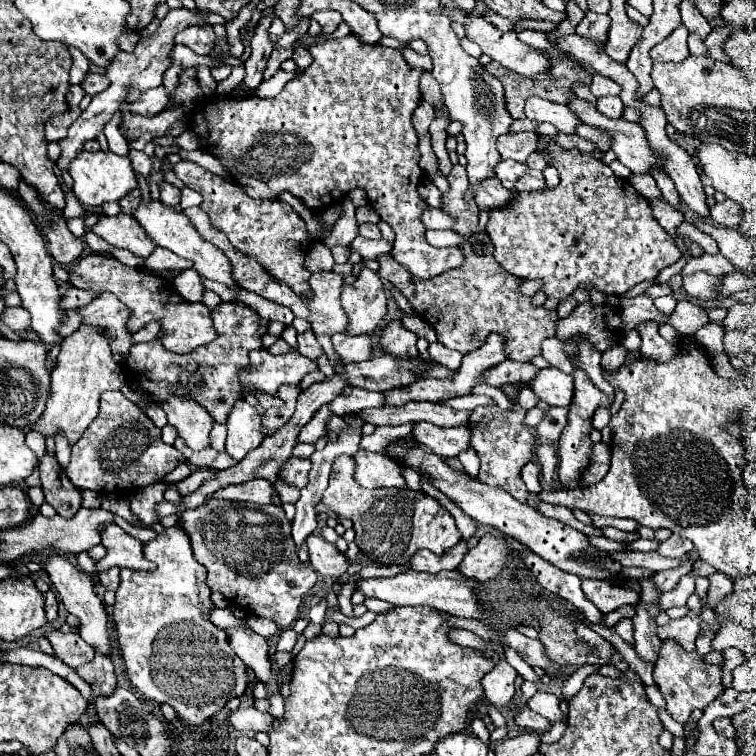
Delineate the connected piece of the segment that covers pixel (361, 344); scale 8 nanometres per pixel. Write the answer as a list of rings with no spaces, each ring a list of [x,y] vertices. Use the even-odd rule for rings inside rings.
[[[345,332],[341,334],[333,334],[333,348],[339,354],[341,364],[351,364],[351,362],[363,362],[369,360],[371,354],[371,334],[365,336],[349,336]]]

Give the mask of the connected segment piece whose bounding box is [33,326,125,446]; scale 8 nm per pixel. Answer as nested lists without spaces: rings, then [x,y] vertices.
[[[79,328],[71,336],[67,336],[61,344],[61,352],[57,356],[57,368],[51,374],[51,396],[47,400],[45,412],[35,422],[33,430],[43,434],[45,438],[57,436],[59,432],[73,446],[99,410],[99,396],[105,390],[119,390],[125,384],[125,374],[121,368],[113,364],[109,344],[105,344],[105,336],[97,336],[93,328]]]

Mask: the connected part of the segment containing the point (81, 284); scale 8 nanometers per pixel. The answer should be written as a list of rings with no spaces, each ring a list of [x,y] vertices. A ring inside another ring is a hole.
[[[91,254],[87,258],[81,258],[77,264],[73,264],[69,278],[75,288],[91,290],[97,294],[103,294],[103,292],[115,294],[131,310],[131,316],[127,320],[127,330],[131,334],[145,328],[151,320],[159,322],[161,330],[159,330],[157,340],[161,340],[161,344],[169,352],[189,354],[195,348],[209,344],[217,338],[217,332],[215,332],[213,320],[211,320],[211,310],[203,302],[187,302],[175,290],[173,280],[155,276],[153,272],[149,272],[145,268],[125,266],[109,254]]]

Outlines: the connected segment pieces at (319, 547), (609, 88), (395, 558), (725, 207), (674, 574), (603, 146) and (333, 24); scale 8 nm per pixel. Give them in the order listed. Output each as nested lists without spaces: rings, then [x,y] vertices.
[[[315,534],[307,538],[307,546],[309,546],[309,564],[321,576],[335,578],[347,572],[349,560],[343,552],[337,550],[337,546],[325,542],[321,536]]]
[[[593,74],[593,82],[591,82],[591,92],[595,98],[601,96],[617,96],[621,92],[621,86],[615,84],[611,78],[605,78],[601,74]]]
[[[341,456],[333,462],[323,504],[353,522],[353,530],[357,534],[355,544],[373,562],[383,566],[407,564],[421,548],[441,556],[461,540],[453,516],[435,498],[409,488],[361,488],[353,480],[353,468],[355,464],[349,456]]]
[[[725,200],[721,204],[711,206],[711,222],[723,228],[737,228],[741,222],[741,204],[733,202],[733,200]]]
[[[683,564],[681,568],[675,568],[675,570],[667,570],[667,572],[655,574],[655,576],[653,576],[653,582],[655,582],[655,586],[657,586],[661,592],[667,592],[667,590],[673,590],[673,588],[677,586],[679,578],[685,576],[685,574],[689,574],[689,572],[691,572],[689,564]]]
[[[581,124],[581,128],[577,128],[577,134],[591,140],[601,152],[609,152],[611,150],[611,144],[613,144],[613,138],[609,132],[601,130],[601,128],[595,128],[595,126],[587,126],[587,124]]]
[[[335,10],[315,12],[311,18],[317,20],[317,22],[321,24],[321,32],[323,32],[323,34],[331,34],[331,32],[335,32],[335,30],[339,28],[339,24],[341,24],[341,14],[335,12]]]

